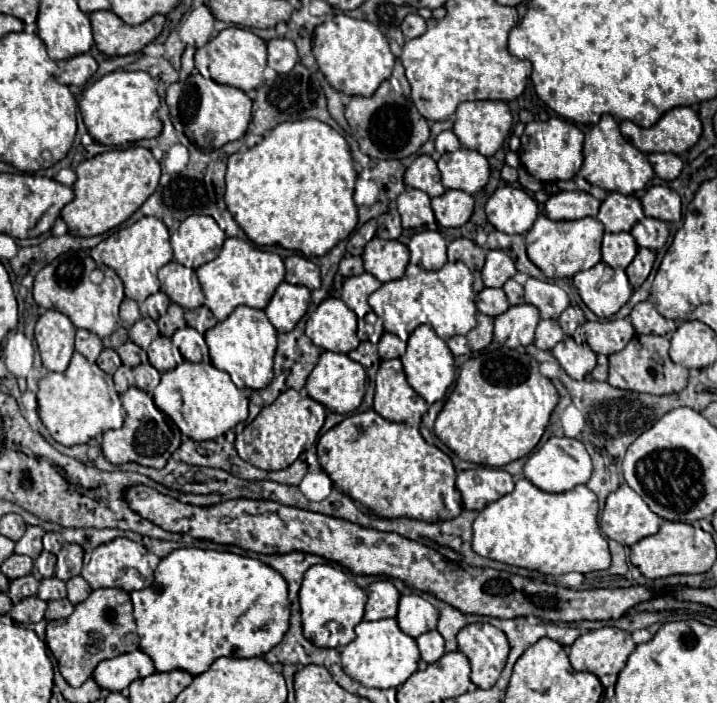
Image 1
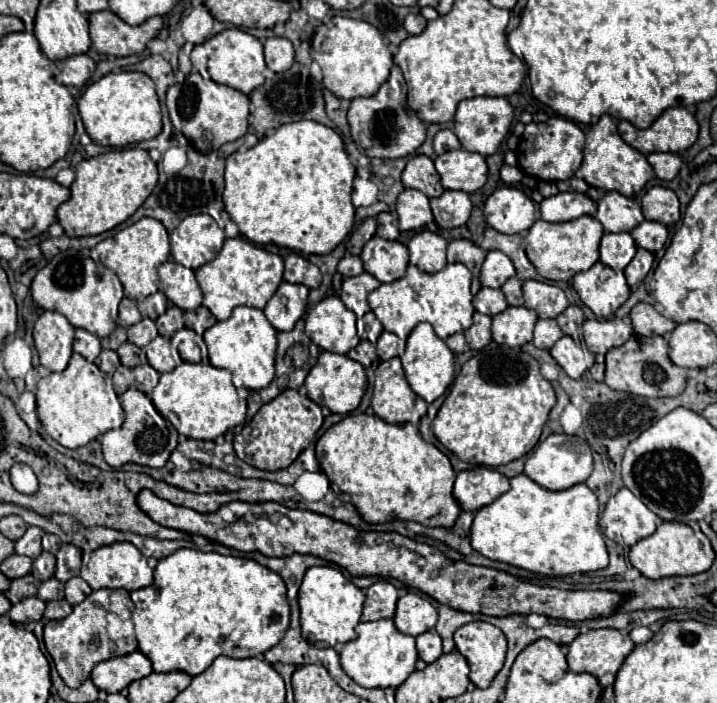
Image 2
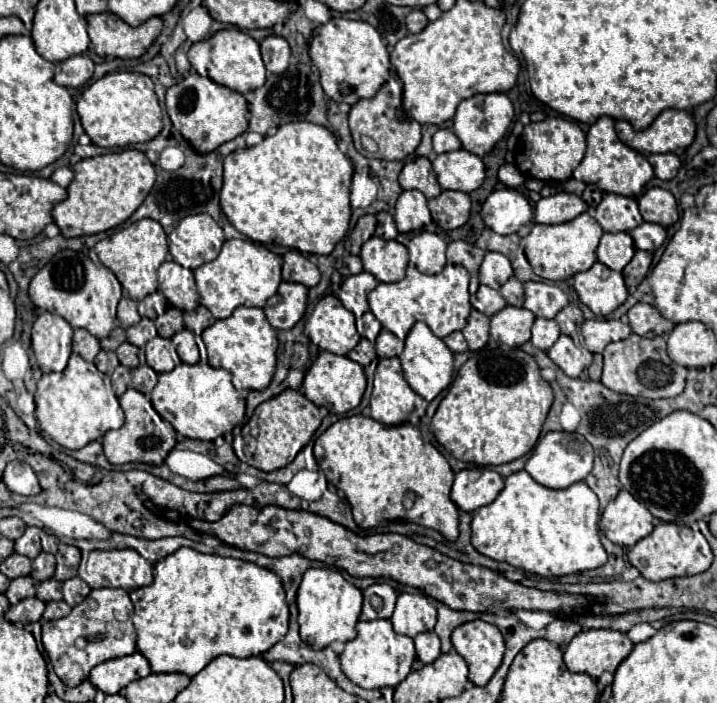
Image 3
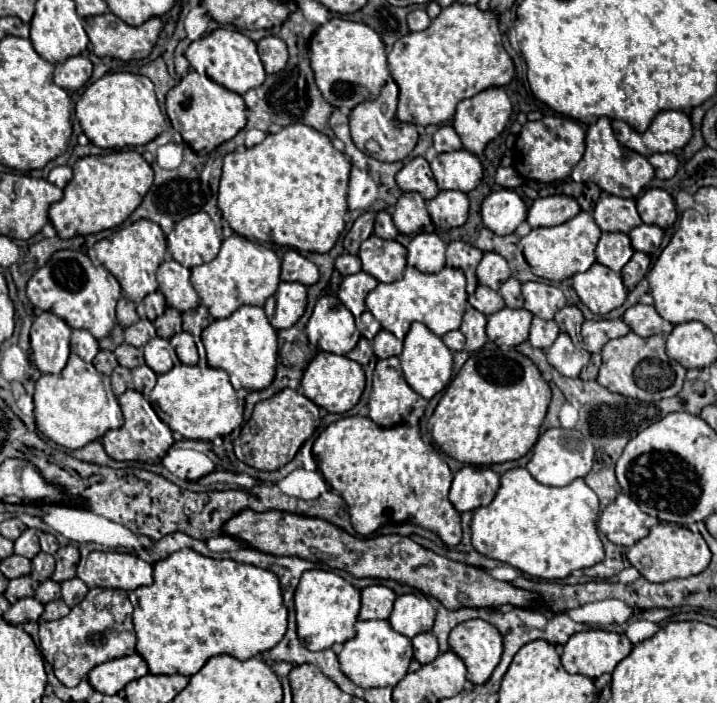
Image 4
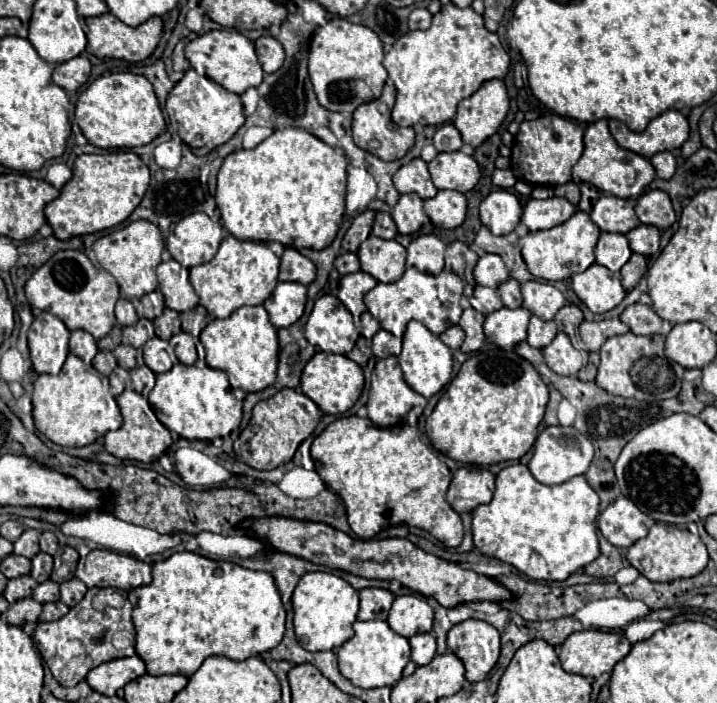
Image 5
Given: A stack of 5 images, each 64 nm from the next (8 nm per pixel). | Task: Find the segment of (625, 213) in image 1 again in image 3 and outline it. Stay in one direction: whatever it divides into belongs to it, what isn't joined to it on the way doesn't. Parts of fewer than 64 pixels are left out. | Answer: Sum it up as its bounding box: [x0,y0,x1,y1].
[594,194,644,232]

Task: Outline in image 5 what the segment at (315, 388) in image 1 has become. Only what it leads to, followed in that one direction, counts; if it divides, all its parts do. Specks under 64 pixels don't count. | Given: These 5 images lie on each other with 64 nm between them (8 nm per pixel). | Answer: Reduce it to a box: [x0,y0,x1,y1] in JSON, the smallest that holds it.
[300,352,364,414]

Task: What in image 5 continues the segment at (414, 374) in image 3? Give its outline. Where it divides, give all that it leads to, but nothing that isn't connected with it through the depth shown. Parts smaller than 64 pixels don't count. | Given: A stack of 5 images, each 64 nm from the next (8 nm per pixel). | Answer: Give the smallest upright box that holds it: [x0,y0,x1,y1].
[398,322,452,398]

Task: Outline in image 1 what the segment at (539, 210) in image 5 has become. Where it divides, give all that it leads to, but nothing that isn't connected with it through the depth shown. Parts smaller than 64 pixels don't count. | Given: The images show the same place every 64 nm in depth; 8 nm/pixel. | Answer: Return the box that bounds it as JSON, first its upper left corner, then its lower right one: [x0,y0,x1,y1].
[546,192,602,220]

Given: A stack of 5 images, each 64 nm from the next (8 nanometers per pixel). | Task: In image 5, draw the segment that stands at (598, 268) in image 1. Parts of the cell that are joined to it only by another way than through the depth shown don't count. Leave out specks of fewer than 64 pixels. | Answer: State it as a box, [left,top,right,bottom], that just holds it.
[572,264,626,314]

